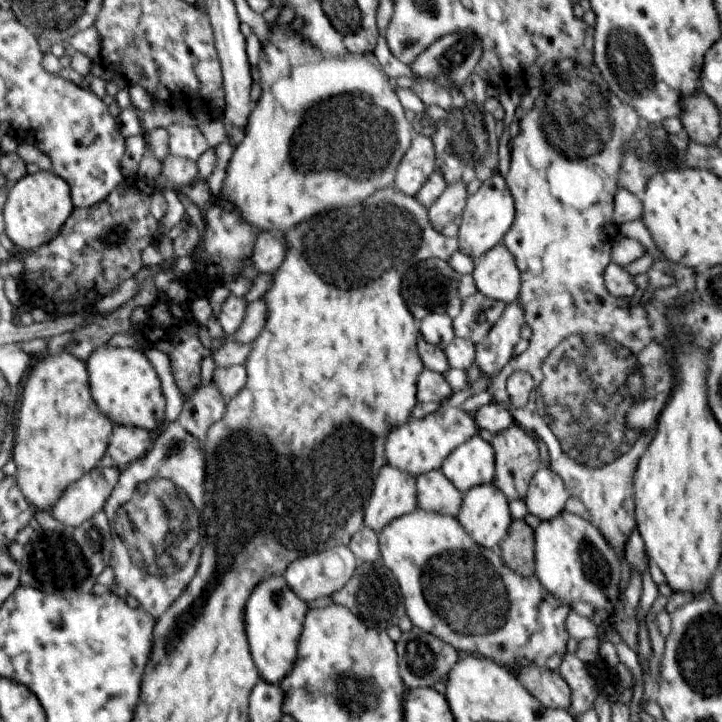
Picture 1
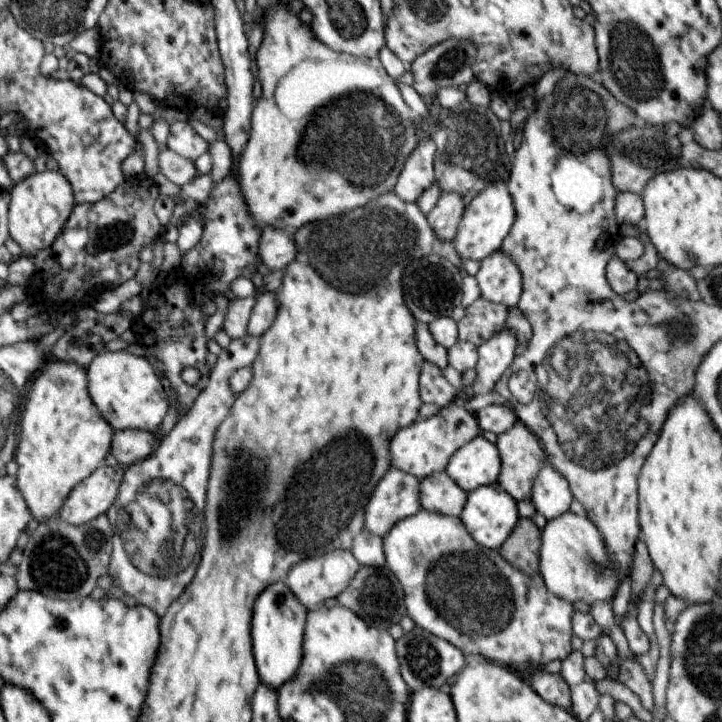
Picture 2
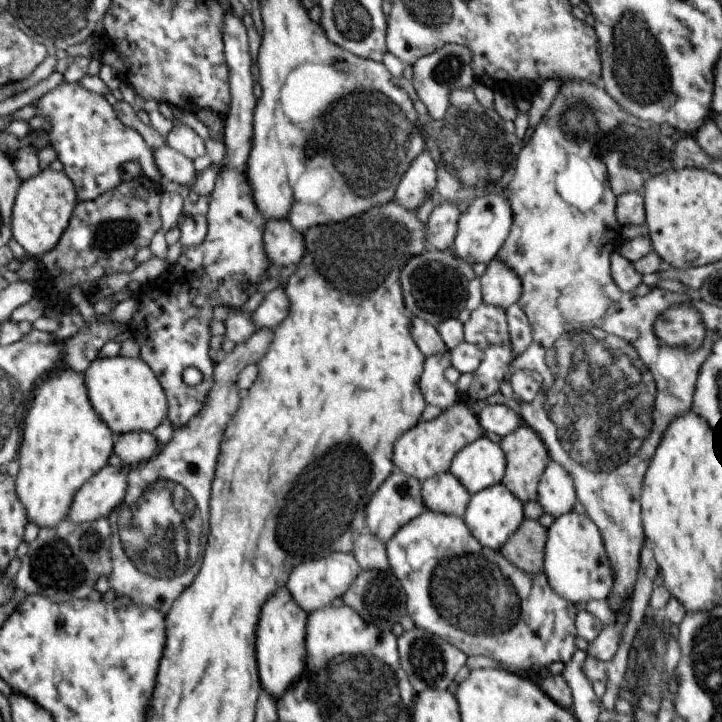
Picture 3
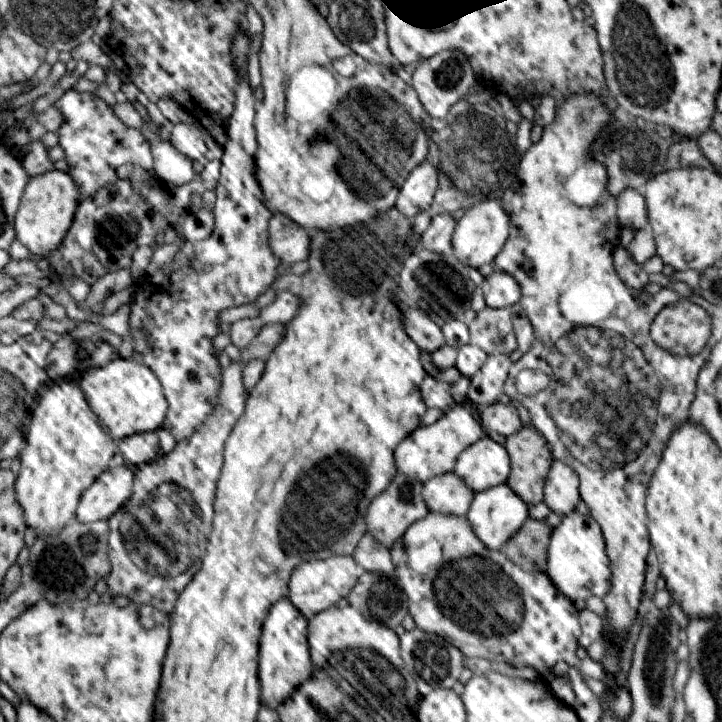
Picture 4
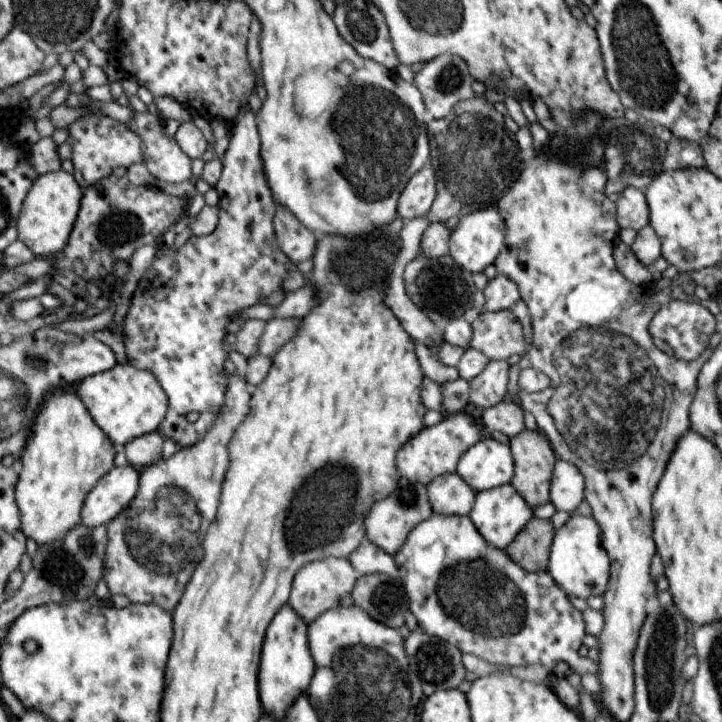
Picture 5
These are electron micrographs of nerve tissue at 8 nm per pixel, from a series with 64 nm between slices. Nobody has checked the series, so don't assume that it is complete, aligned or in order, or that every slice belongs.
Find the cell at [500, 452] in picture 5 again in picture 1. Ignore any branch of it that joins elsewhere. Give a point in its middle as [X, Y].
[472, 464]

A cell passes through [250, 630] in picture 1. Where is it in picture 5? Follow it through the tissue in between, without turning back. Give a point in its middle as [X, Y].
[287, 671]

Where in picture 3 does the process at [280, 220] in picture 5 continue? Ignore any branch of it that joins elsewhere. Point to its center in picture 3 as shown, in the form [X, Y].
[285, 246]

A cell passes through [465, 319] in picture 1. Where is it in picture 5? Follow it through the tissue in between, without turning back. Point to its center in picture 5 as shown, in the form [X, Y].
[498, 335]

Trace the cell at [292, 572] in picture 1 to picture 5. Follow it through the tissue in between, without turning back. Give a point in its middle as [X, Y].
[318, 588]

